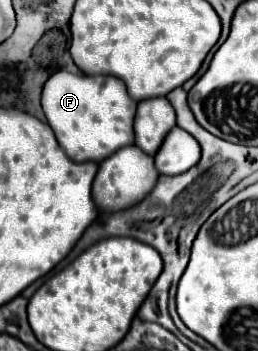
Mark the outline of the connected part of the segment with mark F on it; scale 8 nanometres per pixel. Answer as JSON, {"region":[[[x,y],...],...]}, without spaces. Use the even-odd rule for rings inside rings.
{"region":[[[57,71],[43,87],[41,107],[59,145],[77,163],[101,163],[119,147],[133,145],[133,117],[137,103],[127,95],[125,83],[117,77]]]}

